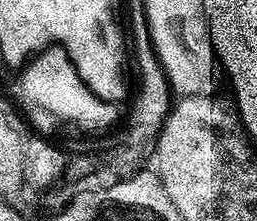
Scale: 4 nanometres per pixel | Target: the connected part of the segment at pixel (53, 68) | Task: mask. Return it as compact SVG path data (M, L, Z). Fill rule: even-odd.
M58 45L43 48L18 72L19 95L31 107L60 119L63 123L72 123L75 127L84 127L87 131L103 131L119 119L120 104L110 103L85 85L69 57L69 53Z

